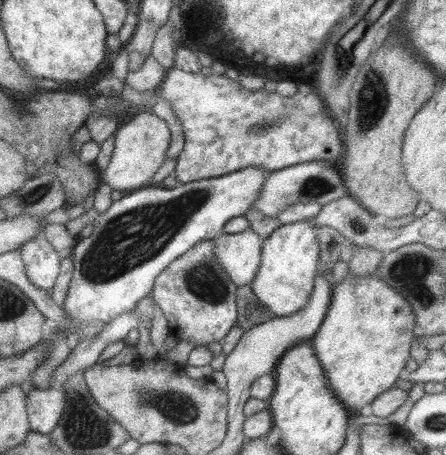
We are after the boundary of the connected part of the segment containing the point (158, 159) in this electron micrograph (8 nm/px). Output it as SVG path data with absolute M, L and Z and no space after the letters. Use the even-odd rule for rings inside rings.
M142 112L117 130L113 137L115 147L109 165L103 173L104 183L108 184L112 190L125 193L148 186L152 176L158 172L158 168L167 158L166 151L171 143L171 131L168 124L151 112Z

